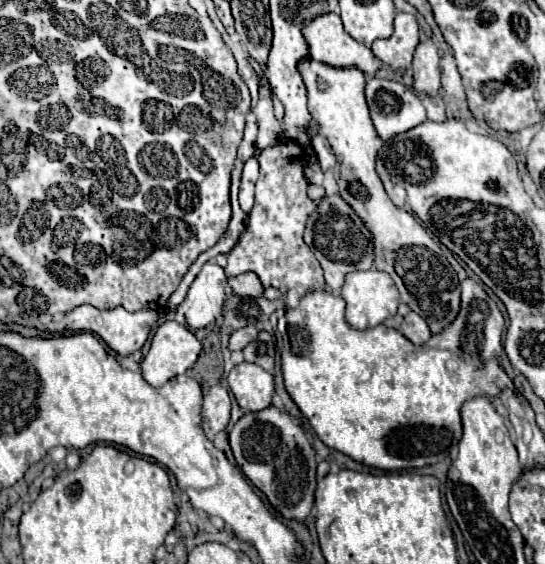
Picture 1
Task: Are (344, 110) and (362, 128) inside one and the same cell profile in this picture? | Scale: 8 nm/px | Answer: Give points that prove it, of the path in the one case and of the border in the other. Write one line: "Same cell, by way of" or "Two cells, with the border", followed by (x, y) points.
Same cell, by way of (353, 125)

